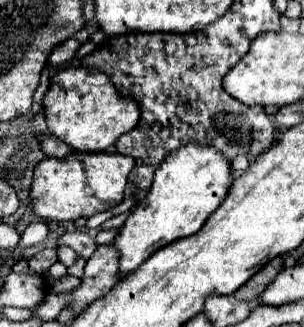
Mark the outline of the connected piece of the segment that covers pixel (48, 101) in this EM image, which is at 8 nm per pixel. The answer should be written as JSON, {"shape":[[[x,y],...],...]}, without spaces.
{"shape":[[[84,65],[60,69],[56,75],[52,75],[50,87],[42,99],[42,107],[48,131],[82,153],[106,151],[120,135],[132,131],[132,127],[136,127],[136,119],[140,119],[140,107],[134,99],[120,95],[108,75]]]}

